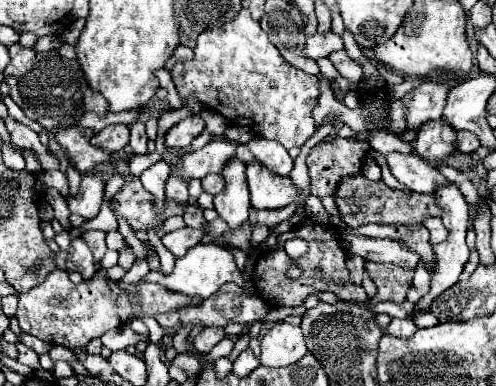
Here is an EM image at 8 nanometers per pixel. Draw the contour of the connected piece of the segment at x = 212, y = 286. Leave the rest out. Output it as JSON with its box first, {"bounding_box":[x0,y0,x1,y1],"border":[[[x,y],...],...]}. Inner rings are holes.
{"bounding_box":[150,243,250,299],"border":[[[198,243],[194,245],[192,249],[188,249],[188,253],[180,259],[176,259],[176,267],[174,267],[174,273],[172,275],[162,275],[162,273],[156,273],[152,271],[150,273],[150,281],[158,283],[158,285],[164,285],[172,291],[178,291],[178,293],[184,293],[184,295],[200,295],[202,299],[208,299],[210,295],[214,295],[226,281],[232,281],[240,287],[248,287],[250,283],[242,277],[242,273],[238,271],[236,263],[234,263],[234,255],[230,249],[226,247],[220,247],[216,243]]]}

